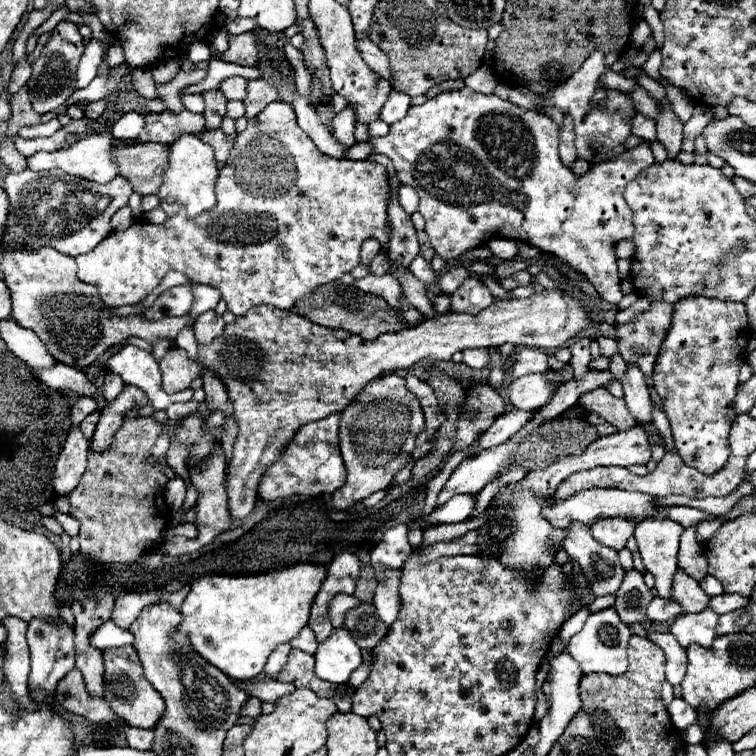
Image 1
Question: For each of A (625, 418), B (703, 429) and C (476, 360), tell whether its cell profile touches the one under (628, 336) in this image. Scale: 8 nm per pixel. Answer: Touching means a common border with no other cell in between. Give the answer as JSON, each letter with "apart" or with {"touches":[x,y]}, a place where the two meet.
{"A":"apart","B":{"touches":[664,339]},"C":"apart"}

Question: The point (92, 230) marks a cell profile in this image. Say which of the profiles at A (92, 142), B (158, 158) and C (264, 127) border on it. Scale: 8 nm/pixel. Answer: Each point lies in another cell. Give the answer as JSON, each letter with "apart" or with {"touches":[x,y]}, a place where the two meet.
{"A":{"touches":[72,175]},"B":{"touches":[128,181]},"C":{"touches":[94,247]}}

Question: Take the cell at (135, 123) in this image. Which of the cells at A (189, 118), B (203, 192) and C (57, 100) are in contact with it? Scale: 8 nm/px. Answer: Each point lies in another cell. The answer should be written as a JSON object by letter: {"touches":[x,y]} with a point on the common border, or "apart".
{"A":{"touches":[142,127]},"B":"apart","C":"apart"}

